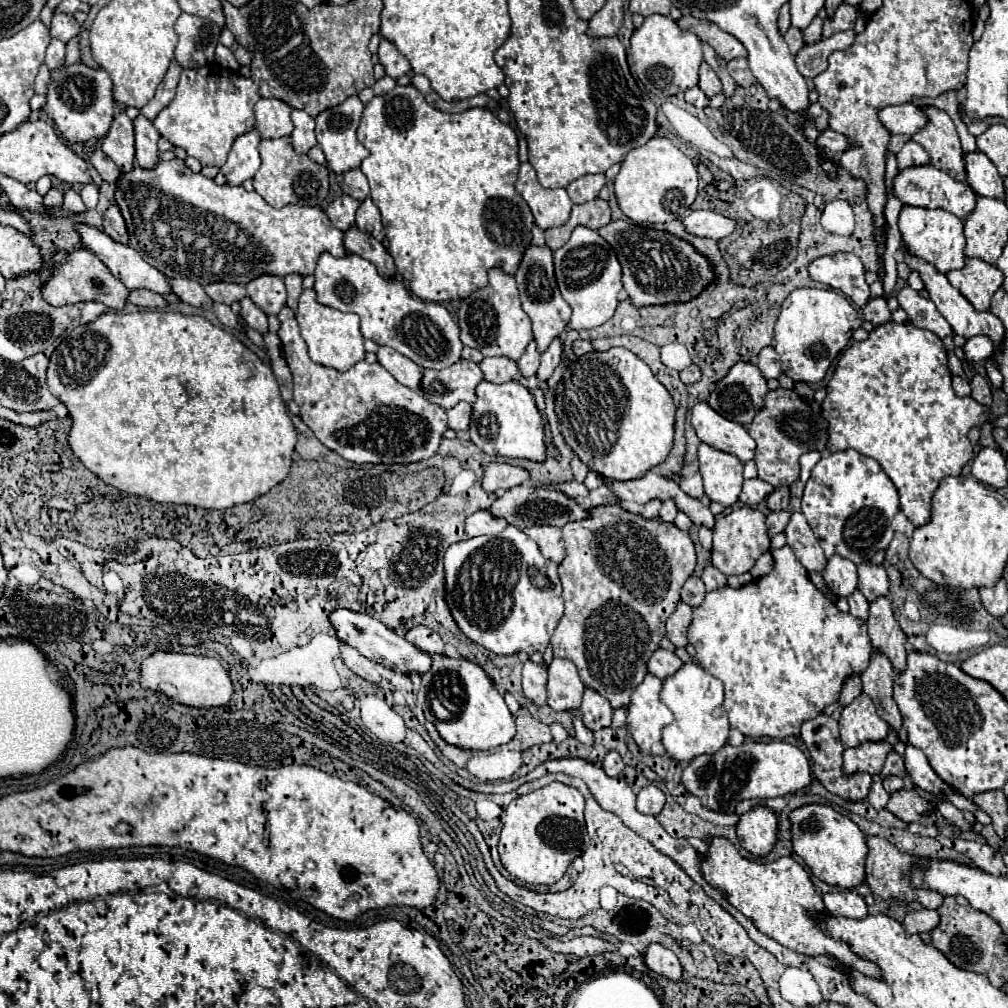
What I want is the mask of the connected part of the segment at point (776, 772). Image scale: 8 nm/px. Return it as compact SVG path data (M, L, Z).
M746 739L740 747L724 745L714 755L700 755L692 759L682 773L686 789L702 799L702 805L730 813L742 799L770 799L790 795L814 781L810 761L806 755L786 741L754 741Z

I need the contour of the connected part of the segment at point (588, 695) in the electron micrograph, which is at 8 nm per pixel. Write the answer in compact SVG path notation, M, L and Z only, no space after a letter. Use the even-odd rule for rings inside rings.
M586 689L584 691L584 699L582 699L582 705L580 705L580 711L582 711L582 719L584 719L584 725L590 729L590 731L598 731L598 729L604 729L612 723L612 705L608 703L608 699L604 699L600 693L592 691L592 689Z

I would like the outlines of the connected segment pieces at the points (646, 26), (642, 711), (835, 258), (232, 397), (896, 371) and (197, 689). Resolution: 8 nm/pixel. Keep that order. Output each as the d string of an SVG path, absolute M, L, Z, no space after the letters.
M650 15L644 19L642 27L634 31L630 39L634 69L642 85L658 95L678 95L692 89L698 83L698 69L702 63L702 41L696 33L684 31L672 17L668 15Z
M646 673L644 681L636 691L632 691L628 705L628 727L632 731L632 739L644 753L650 753L650 747L660 741L662 727L674 721L670 709L658 699L660 689L662 681L652 673Z
M852 253L818 257L810 263L808 273L814 281L842 291L858 307L866 307L870 301L870 285L864 279L862 261Z
M137 311L134 313L107 312L92 323L74 327L56 347L48 365L48 387L70 413L72 429L68 435L74 455L104 483L116 489L154 499L158 503L186 503L202 509L230 509L240 503L250 503L272 487L282 483L290 473L290 463L296 447L296 427L288 415L288 407L280 397L278 381L272 367L252 353L242 341L222 327L212 325L202 315L182 315L174 311Z
M888 321L878 325L866 341L854 341L842 353L826 389L828 395L822 403L822 415L828 419L828 451L856 449L858 453L876 459L884 473L894 481L900 495L900 509L906 517L916 527L928 523L932 493L940 479L962 473L962 467L974 455L968 431L978 425L980 419L988 417L988 407L976 403L972 397L956 397L952 391L952 375L942 339L912 323L900 325Z
M156 651L144 659L142 669L140 669L140 685L144 689L160 691L176 703L202 707L202 709L222 707L230 701L234 693L230 675L218 659L204 657L204 655L180 655L180 653L170 653L170 651Z

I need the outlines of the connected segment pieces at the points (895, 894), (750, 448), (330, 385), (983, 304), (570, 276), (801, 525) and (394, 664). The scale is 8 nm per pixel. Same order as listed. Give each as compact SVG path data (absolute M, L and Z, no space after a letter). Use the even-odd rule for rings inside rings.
M866 835L866 845L868 845L868 855L866 855L866 861L864 861L864 867L866 867L866 883L870 885L872 893L882 897L882 899L906 899L906 901L920 901L926 909L938 909L944 901L944 897L936 891L920 891L920 889L914 889L910 879L908 879L908 873L912 869L912 865L920 865L924 863L922 857L912 857L908 853L902 853L898 851L888 839L882 839L882 837L874 837L874 835Z
M704 401L696 403L692 409L692 427L702 443L726 453L734 453L742 463L754 457L756 443L748 431L740 423L724 419Z
M290 307L278 313L282 351L294 377L294 401L300 407L302 421L318 439L344 459L354 463L412 463L432 457L438 451L448 427L446 411L428 403L422 393L400 385L380 363L358 361L348 371L328 369L308 357L304 339ZM374 413L374 423L370 421Z
M966 259L966 265L958 271L946 273L952 287L956 287L976 311L986 311L990 307L992 295L1002 287L1002 273L982 261L982 259Z
M576 227L570 241L554 251L554 267L556 267L556 281L562 297L572 307L572 319L559 337L565 341L570 329L594 329L602 323L606 323L618 303L622 293L622 267L616 259L616 253L612 247L608 247L608 241L590 227Z
M800 511L792 513L792 519L786 527L786 539L788 545L792 547L794 555L798 557L798 561L808 569L808 571L824 571L826 567L826 557L824 551L818 543L818 539L814 537L812 529L808 527L808 521L804 519L804 515Z
M334 609L334 611L330 611L328 619L330 619L330 623L332 623L332 627L334 627L340 641L344 641L346 645L358 649L364 657L368 657L368 659L372 659L372 661L376 661L376 663L380 663L388 669L394 669L398 673L416 671L416 673L424 675L432 665L430 655L422 653L418 647L414 647L404 637L396 635L392 629L388 629L378 619L374 619L366 613L356 613L356 611L350 611L350 609Z

